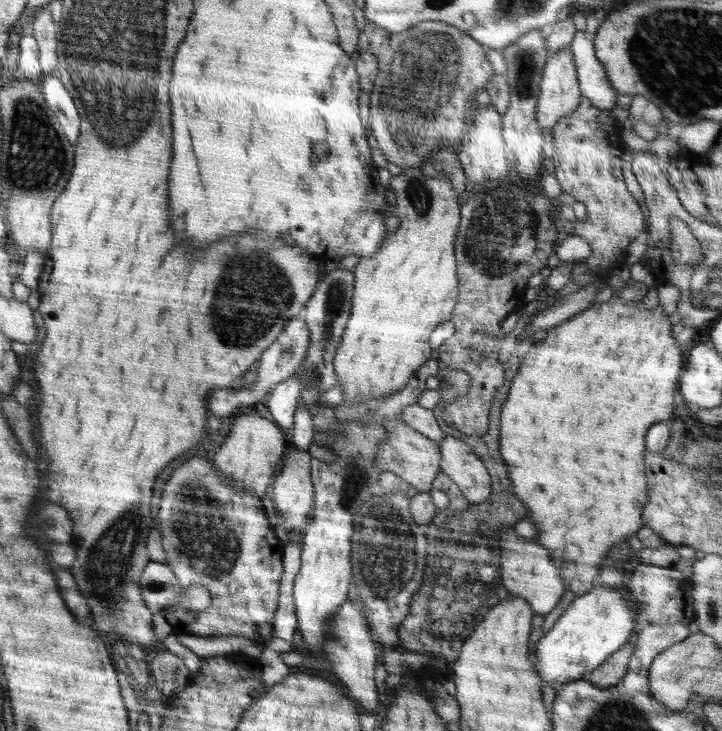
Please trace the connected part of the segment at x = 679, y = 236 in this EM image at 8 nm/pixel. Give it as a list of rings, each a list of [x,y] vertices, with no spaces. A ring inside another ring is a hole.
[[[670,217],[671,237],[670,254],[681,265],[693,265],[702,262],[704,251],[700,249],[700,243],[694,239],[690,229],[676,217]]]

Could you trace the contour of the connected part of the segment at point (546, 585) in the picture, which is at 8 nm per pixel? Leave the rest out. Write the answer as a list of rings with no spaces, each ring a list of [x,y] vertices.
[[[502,528],[499,534],[499,574],[510,595],[522,598],[530,605],[534,615],[541,615],[544,618],[557,608],[567,590],[557,567],[548,562],[548,550],[534,542],[518,538],[513,528]]]

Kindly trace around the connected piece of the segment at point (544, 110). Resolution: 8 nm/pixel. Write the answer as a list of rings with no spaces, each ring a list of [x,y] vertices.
[[[569,47],[547,60],[536,102],[536,124],[550,131],[560,118],[572,114],[582,102],[574,55]]]

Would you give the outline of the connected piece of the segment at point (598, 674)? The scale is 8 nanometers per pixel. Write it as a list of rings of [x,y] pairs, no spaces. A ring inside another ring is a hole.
[[[630,641],[615,651],[602,665],[586,674],[584,678],[598,688],[616,686],[627,673],[628,664],[635,648]]]

